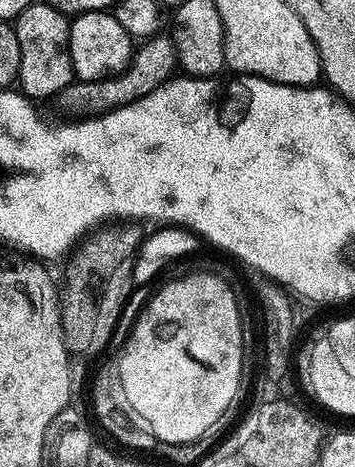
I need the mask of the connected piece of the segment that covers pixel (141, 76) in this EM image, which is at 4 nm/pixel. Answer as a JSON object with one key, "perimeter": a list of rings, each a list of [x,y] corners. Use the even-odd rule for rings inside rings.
{"perimeter":[[[154,36],[144,39],[134,49],[133,57],[130,58],[128,66],[111,78],[100,78],[94,82],[83,82],[75,80],[67,88],[63,88],[55,95],[55,103],[65,114],[70,114],[70,119],[81,120],[84,118],[95,118],[102,114],[110,114],[118,110],[120,106],[131,104],[159,88],[164,82],[174,77],[178,69],[177,53],[173,47],[172,37]]]}

